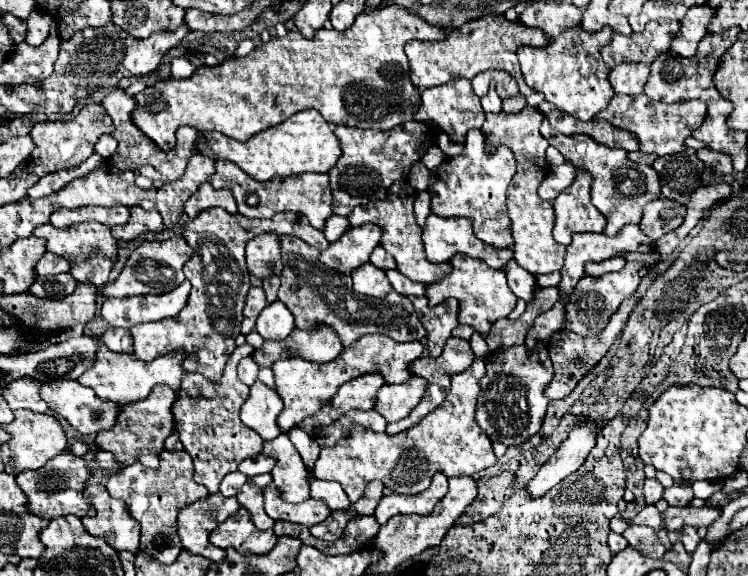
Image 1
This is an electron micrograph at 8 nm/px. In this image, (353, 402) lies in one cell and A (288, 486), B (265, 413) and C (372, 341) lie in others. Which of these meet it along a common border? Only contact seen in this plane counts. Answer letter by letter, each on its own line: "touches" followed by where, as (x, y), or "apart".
A: apart
B: apart
C: touches (356, 377)

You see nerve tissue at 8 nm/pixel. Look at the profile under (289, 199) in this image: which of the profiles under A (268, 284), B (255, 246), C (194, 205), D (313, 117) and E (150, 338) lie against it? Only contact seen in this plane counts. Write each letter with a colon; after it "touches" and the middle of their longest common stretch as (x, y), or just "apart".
A: apart
B: apart
C: touches (227, 189)
D: touches (272, 177)
E: touches (282, 212)

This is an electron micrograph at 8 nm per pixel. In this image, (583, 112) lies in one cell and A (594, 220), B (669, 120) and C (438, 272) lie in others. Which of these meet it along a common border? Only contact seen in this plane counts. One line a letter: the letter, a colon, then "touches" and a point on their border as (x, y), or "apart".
A: apart
B: touches (604, 107)
C: apart

